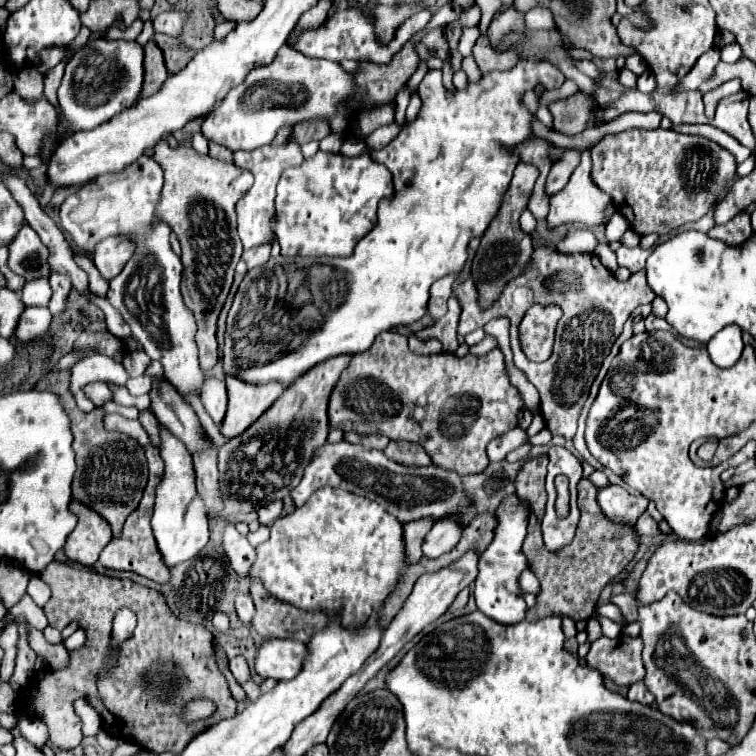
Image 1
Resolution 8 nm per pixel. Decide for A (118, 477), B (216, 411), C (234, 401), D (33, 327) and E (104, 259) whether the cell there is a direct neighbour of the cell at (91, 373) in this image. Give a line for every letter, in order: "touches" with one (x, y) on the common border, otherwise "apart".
A: touches (74, 398)
B: apart
C: apart
D: apart
E: apart

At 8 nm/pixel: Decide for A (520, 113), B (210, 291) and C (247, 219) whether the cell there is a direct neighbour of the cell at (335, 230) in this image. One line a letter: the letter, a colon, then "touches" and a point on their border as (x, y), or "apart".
A: touches (369, 231)
B: apart
C: touches (278, 182)

